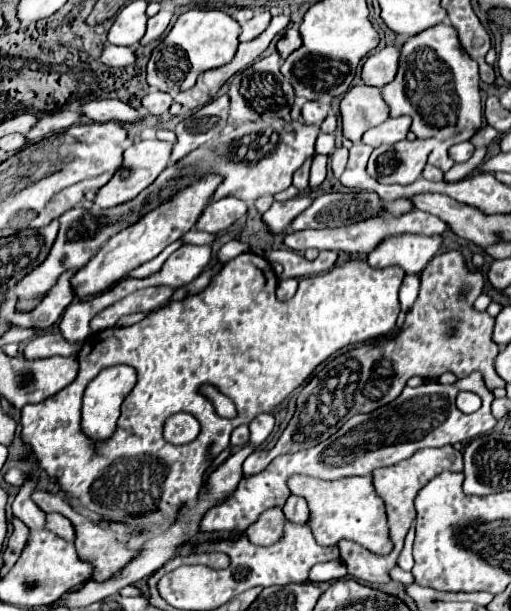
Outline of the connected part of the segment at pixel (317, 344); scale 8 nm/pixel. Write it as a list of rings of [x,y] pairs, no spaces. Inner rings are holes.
[[[242,253],[218,271],[204,291],[188,295],[182,301],[170,301],[130,327],[116,325],[112,329],[94,333],[78,353],[80,371],[76,381],[42,403],[28,403],[22,407],[20,437],[34,453],[38,467],[54,477],[62,491],[78,497],[82,507],[90,513],[96,513],[100,521],[128,523],[140,531],[146,531],[152,525],[172,523],[186,503],[194,503],[198,487],[202,487],[204,471],[212,465],[212,459],[228,447],[230,433],[238,425],[248,425],[256,415],[270,413],[296,387],[300,387],[300,383],[304,383],[318,365],[334,357],[340,349],[372,343],[392,333],[400,313],[398,289],[404,275],[406,273],[400,267],[372,269],[364,259],[350,257],[328,273],[302,279],[298,293],[290,301],[278,301],[274,293],[276,275],[268,259],[256,253]],[[118,363],[136,369],[138,381],[126,395],[122,417],[112,437],[104,441],[92,441],[82,433],[80,427],[82,395],[86,385],[102,369]],[[204,385],[214,385],[218,391],[230,397],[238,415],[234,419],[220,417],[214,411],[212,401],[200,393],[200,387]],[[178,411],[192,413],[202,427],[200,435],[192,443],[172,445],[162,435],[166,419]]]

